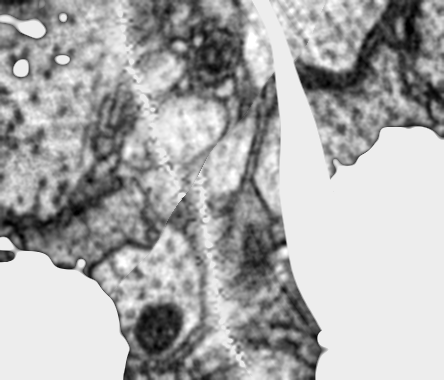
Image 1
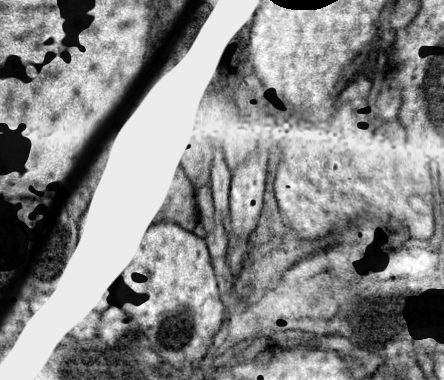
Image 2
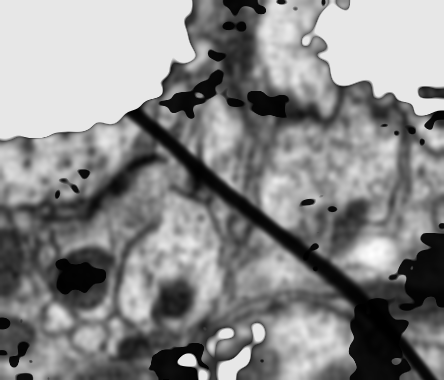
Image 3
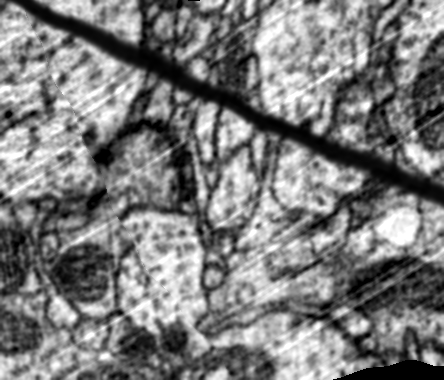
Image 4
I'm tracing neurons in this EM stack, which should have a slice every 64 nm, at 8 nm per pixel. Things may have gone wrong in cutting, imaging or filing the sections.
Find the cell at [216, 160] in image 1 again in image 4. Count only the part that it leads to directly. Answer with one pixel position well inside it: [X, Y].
[225, 211]

